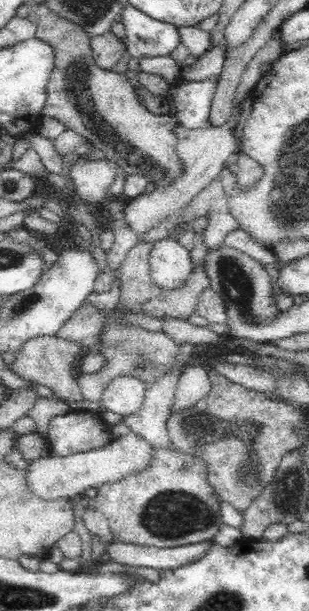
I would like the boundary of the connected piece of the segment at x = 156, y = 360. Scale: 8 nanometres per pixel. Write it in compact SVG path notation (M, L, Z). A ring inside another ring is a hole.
M113 322L110 325L106 325L101 344L100 350L107 352L107 357L109 358L107 366L90 376L80 376L77 380L82 396L90 401L98 402L101 400L102 386L110 378L114 378L118 374L133 374L134 376L142 377L144 380L156 380L172 364L172 360L176 358L178 350L178 347L170 341L167 334L150 331L142 327L114 324Z

